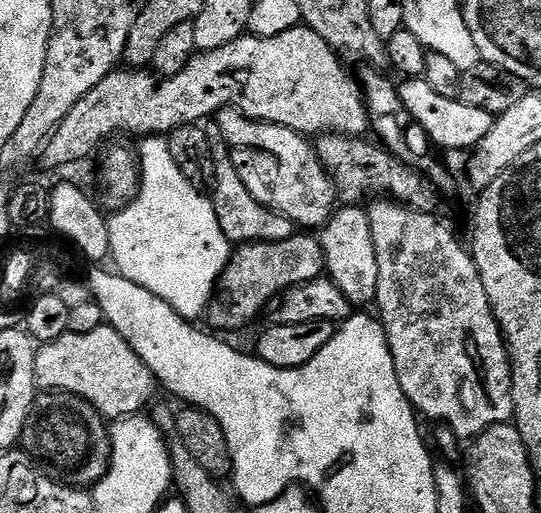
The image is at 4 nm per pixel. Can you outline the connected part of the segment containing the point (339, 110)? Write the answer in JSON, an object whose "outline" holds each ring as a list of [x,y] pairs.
{"outline":[[[306,26],[290,28],[285,30],[285,34],[273,34],[273,38],[261,38],[260,36],[252,36],[245,34],[241,38],[237,38],[233,42],[229,42],[225,46],[221,46],[217,50],[209,50],[208,52],[196,51],[195,56],[189,62],[189,66],[185,66],[185,70],[181,70],[181,74],[173,74],[160,78],[151,70],[116,70],[108,74],[101,82],[97,82],[97,86],[93,86],[93,90],[89,90],[89,94],[85,94],[85,98],[81,98],[81,102],[77,102],[77,106],[73,106],[73,110],[69,110],[69,114],[65,116],[65,122],[61,122],[61,126],[57,126],[57,130],[44,146],[41,153],[41,164],[47,168],[67,168],[70,164],[79,164],[106,136],[115,136],[118,132],[124,132],[127,136],[139,136],[138,138],[163,138],[171,132],[177,130],[178,127],[189,126],[190,124],[202,125],[205,120],[210,121],[215,113],[222,108],[236,108],[242,116],[248,116],[251,120],[259,120],[262,124],[276,124],[277,126],[285,126],[292,128],[304,138],[318,138],[326,133],[335,132],[339,136],[350,136],[352,138],[363,138],[369,132],[369,117],[367,114],[367,101],[363,98],[363,92],[360,85],[343,69],[340,53],[334,48],[328,46],[325,38],[321,38],[321,34],[317,34],[313,29]]]}

